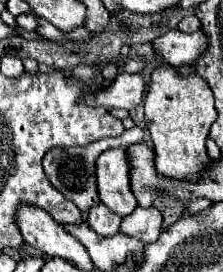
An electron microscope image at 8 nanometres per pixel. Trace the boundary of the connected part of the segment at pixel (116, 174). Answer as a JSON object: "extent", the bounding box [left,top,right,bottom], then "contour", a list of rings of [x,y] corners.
{"extent":[97,147,137,217],"contour":[[[123,147],[109,149],[97,159],[97,183],[99,197],[113,213],[125,217],[137,207],[137,199],[129,183],[131,165]]]}

